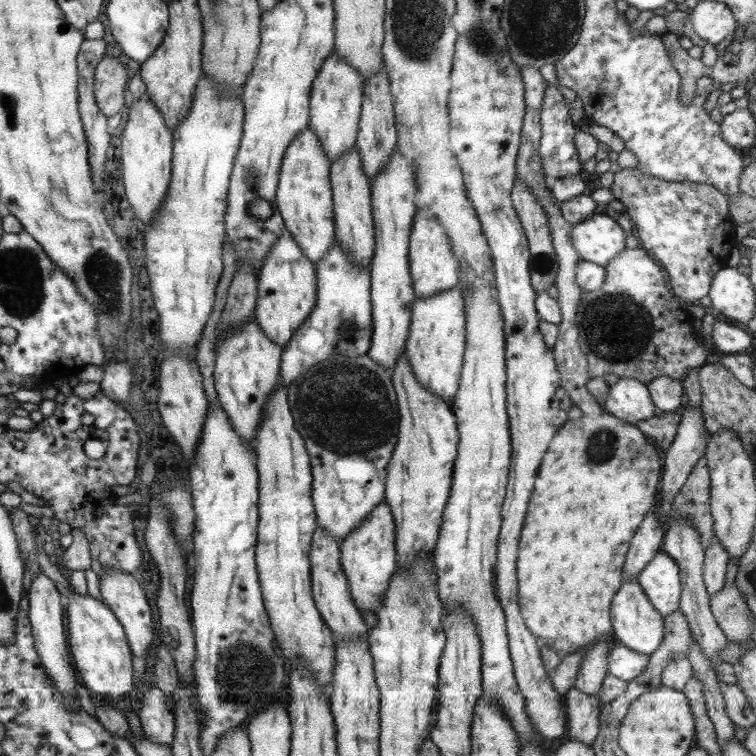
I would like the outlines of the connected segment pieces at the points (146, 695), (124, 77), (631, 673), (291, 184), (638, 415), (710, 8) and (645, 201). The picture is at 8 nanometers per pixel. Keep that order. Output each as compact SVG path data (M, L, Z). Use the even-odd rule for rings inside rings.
M155 684L142 692L142 708L139 712L143 734L152 742L166 746L173 745L174 715L169 709L167 696Z
M106 55L96 66L94 94L97 105L107 117L116 116L125 107L125 94L128 92L129 76L127 65L122 58Z
M620 645L612 649L608 660L608 675L628 683L642 674L642 671L648 666L649 656Z
M307 128L288 144L279 174L277 209L282 215L285 229L295 238L302 254L314 265L324 258L335 242L330 167L331 163L318 137Z
M620 378L617 383L609 384L607 397L601 403L604 412L634 426L637 426L643 420L654 417L657 407L652 400L647 385L634 378Z
M700 1L692 10L691 22L696 34L714 46L735 33L738 26L728 6L713 1Z
M637 167L620 169L610 190L615 198L626 207L631 218L634 232L640 247L651 255L663 267L671 291L681 301L699 303L701 298L708 296L712 279L716 273L728 267L729 255L736 246L739 231L733 224L729 211L729 200L718 188L706 183L668 182L643 173Z

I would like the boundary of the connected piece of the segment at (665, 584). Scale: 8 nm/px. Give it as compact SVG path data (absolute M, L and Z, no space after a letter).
M656 554L652 562L640 571L637 581L663 618L679 610L680 569L668 554Z

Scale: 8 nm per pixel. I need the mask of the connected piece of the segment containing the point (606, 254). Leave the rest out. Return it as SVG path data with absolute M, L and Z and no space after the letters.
M593 214L571 227L571 241L582 261L606 266L626 248L627 234L609 215Z

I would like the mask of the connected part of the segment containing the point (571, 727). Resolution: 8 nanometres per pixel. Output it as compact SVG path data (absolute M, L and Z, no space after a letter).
M572 687L563 697L566 699L569 740L584 742L593 749L593 742L600 732L602 702L599 695L584 694Z

